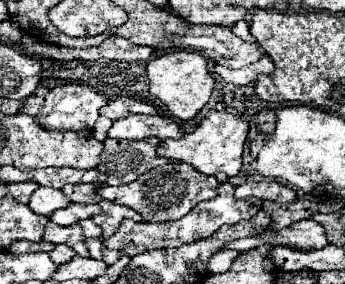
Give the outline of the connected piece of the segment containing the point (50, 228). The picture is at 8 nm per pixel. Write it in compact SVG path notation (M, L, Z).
M49 222L49 224L45 226L43 240L53 242L53 244L67 244L67 246L71 246L79 256L89 256L89 250L87 250L87 246L85 246L85 236L83 236L79 224L73 224L73 226L57 226L57 224Z

